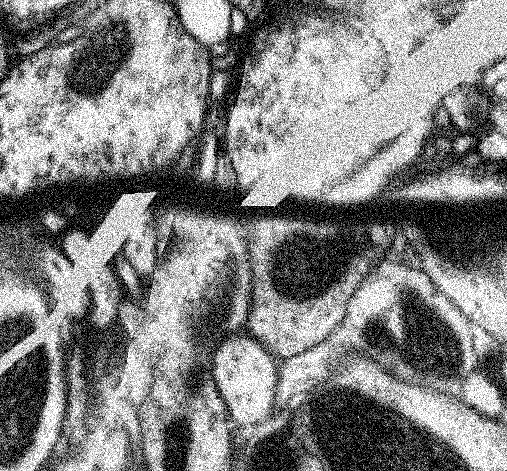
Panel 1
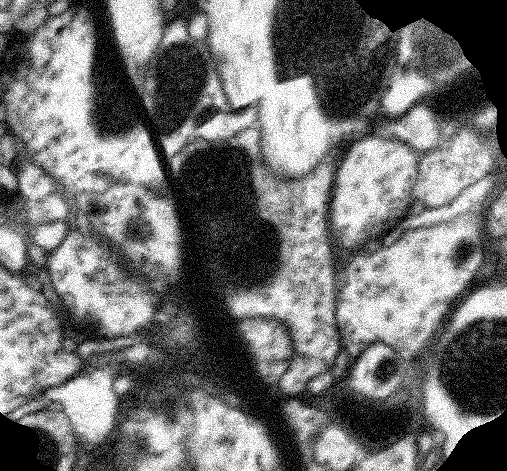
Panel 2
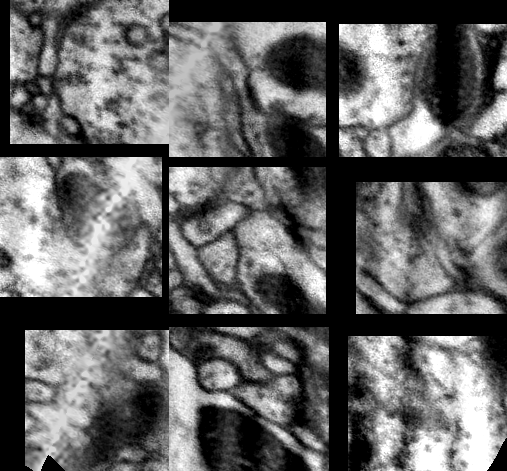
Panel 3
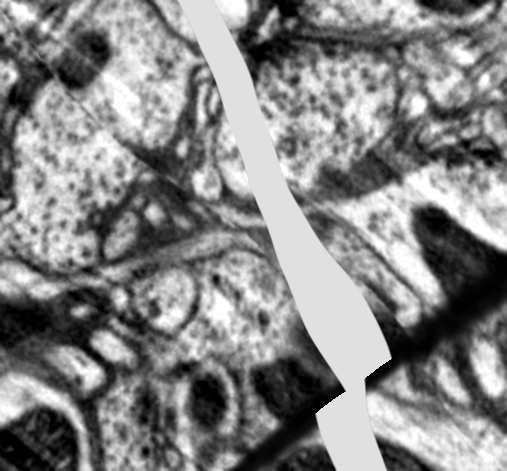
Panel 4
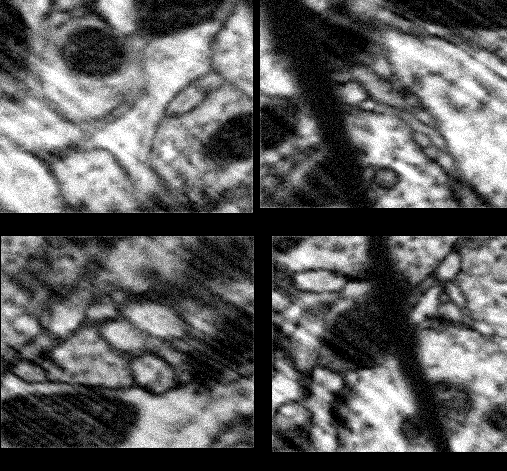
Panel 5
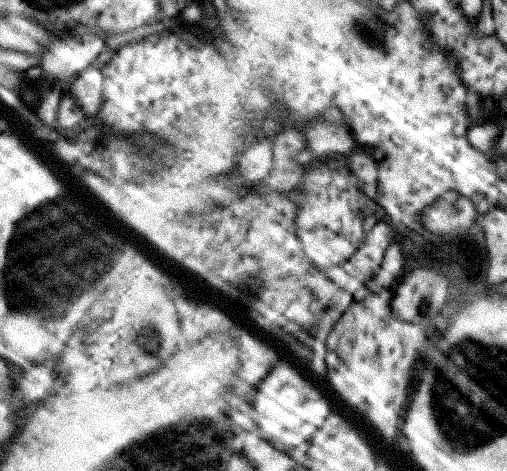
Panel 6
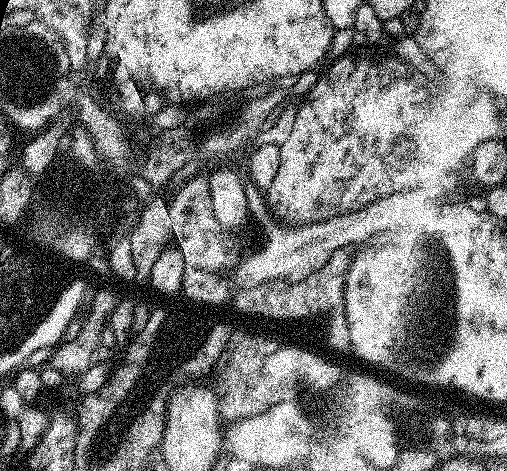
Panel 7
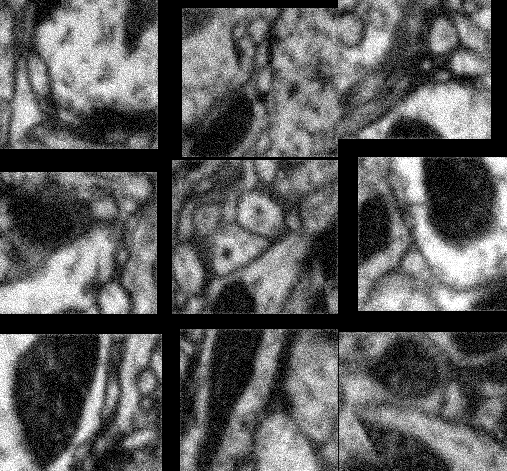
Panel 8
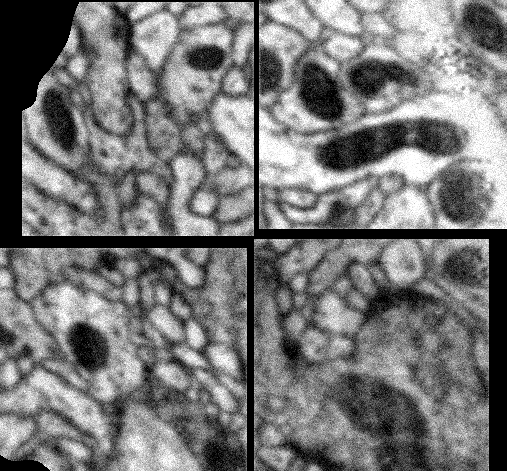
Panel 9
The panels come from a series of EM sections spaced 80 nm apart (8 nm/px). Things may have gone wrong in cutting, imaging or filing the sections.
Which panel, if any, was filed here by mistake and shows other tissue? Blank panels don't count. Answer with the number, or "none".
9

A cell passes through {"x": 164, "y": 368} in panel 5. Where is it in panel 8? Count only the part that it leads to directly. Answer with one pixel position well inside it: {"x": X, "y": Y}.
{"x": 116, "y": 304}

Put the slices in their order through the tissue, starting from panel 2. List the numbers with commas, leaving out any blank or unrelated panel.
2, 6, 4, 1, 7, 8, 3, 5

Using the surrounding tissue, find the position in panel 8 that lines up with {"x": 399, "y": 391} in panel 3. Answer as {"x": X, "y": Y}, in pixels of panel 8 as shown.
{"x": 207, "y": 453}

